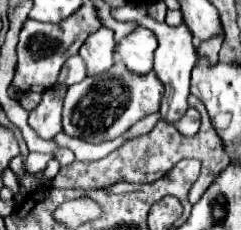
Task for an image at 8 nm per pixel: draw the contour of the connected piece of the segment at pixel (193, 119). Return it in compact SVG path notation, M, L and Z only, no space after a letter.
M189 107L189 111L185 113L185 117L179 123L175 123L175 127L177 127L177 131L181 135L193 137L199 131L199 111L193 109L193 107Z

